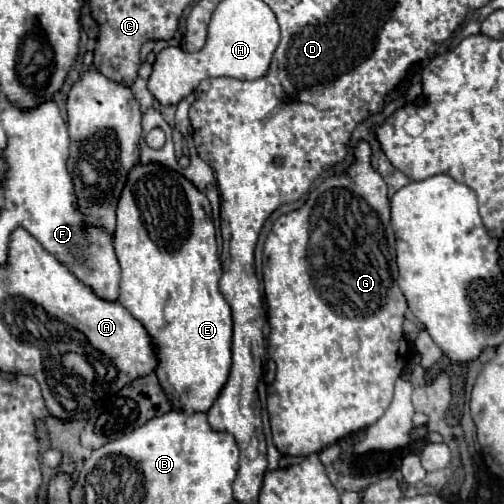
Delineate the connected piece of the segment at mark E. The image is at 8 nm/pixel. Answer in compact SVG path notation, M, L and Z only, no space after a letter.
M156 162L136 164L120 194L116 218L114 248L122 266L120 304L144 324L154 340L156 354L160 356L160 368L156 368L156 374L160 384L164 384L164 392L168 392L168 398L172 400L172 408L188 414L208 412L220 394L232 364L232 316L230 306L218 288L222 266L214 238L210 202L180 172Z

